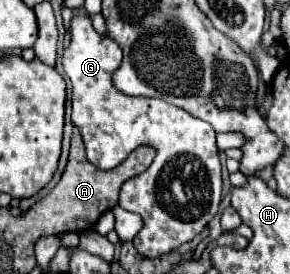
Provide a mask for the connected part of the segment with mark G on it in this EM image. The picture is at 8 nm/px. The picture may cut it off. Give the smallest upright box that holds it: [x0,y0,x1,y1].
[63,16,221,258]

